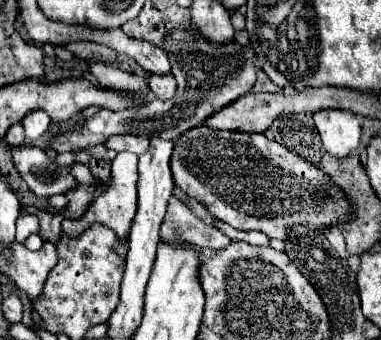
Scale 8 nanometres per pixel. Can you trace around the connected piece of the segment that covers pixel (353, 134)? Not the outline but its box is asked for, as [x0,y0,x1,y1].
[314,110,360,158]

